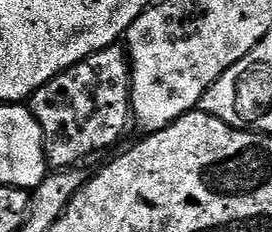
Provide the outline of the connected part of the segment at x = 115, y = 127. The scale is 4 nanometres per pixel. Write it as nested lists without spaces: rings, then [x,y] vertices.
[[[116,43],[89,55],[87,60],[79,61],[64,73],[58,73],[49,83],[35,90],[29,98],[31,114],[37,119],[43,136],[43,147],[47,150],[47,164],[52,170],[74,169],[86,157],[111,149],[123,137],[127,124],[132,124],[131,112],[131,58],[126,48]]]

